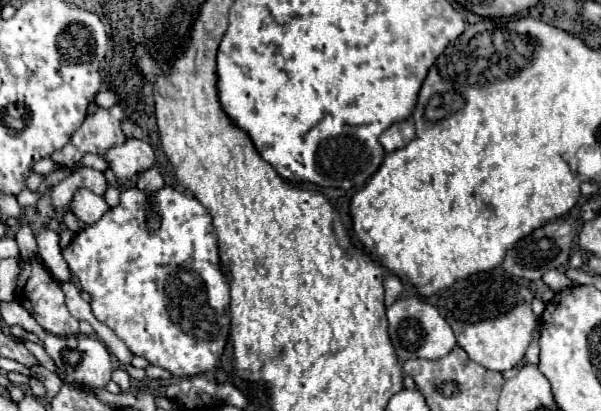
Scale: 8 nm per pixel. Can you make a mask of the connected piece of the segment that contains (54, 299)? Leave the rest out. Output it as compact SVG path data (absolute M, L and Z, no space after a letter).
M32 257L32 259L24 259L20 265L20 273L16 279L16 301L38 321L38 325L52 333L52 335L60 335L60 337L70 337L78 333L78 319L74 319L68 309L66 309L66 297L62 293L60 283L52 277L50 269L44 265L42 259Z

